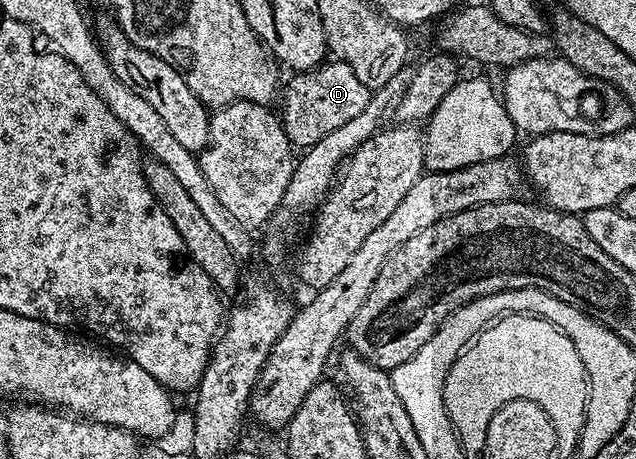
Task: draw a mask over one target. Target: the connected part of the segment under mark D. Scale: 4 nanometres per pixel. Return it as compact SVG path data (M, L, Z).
M323 61L308 71L299 71L289 77L286 88L282 87L280 91L280 118L286 136L295 148L310 148L328 133L340 130L369 104L372 96L371 88L366 87L364 81L360 81L360 77L341 61Z

